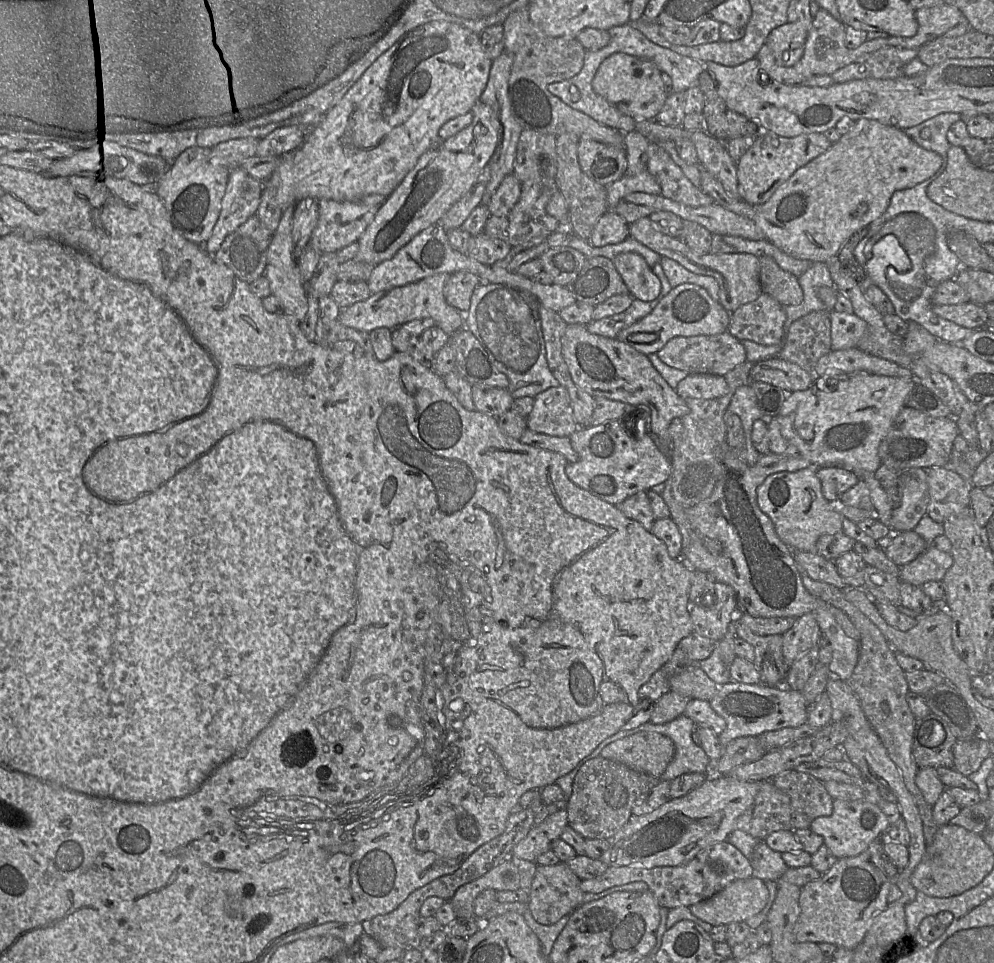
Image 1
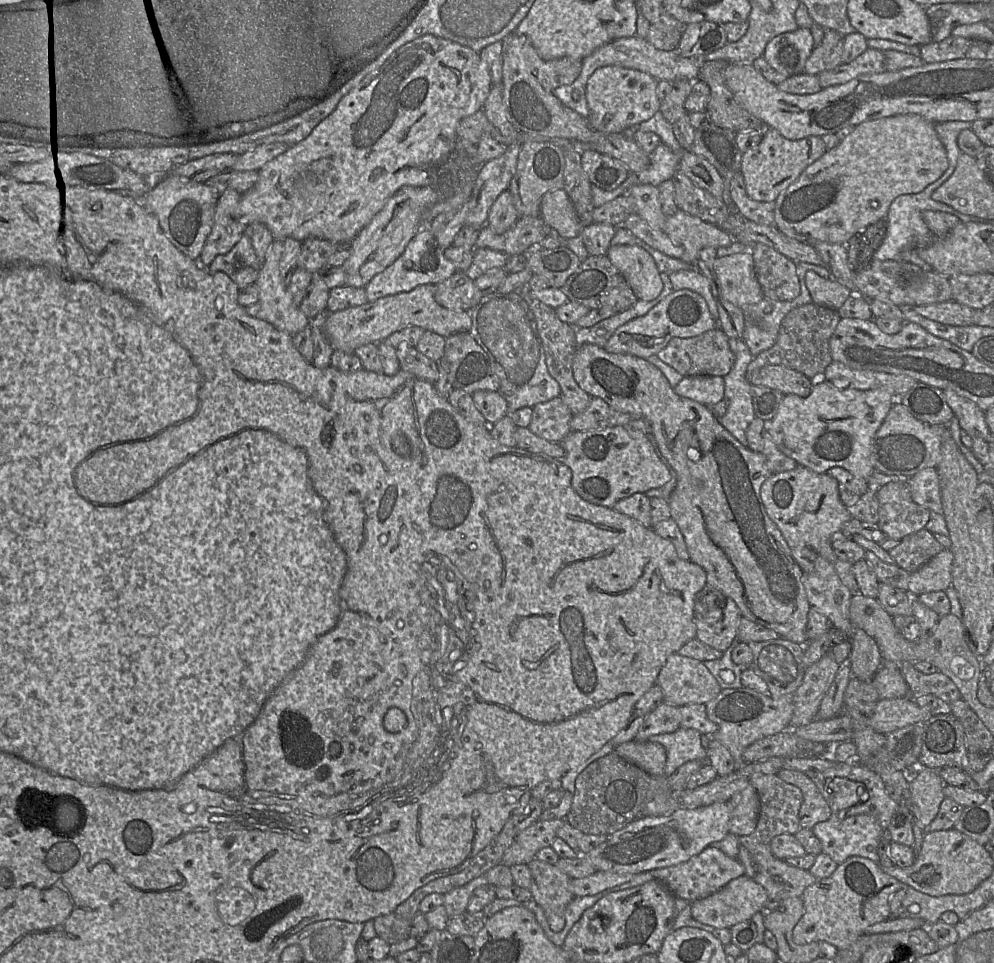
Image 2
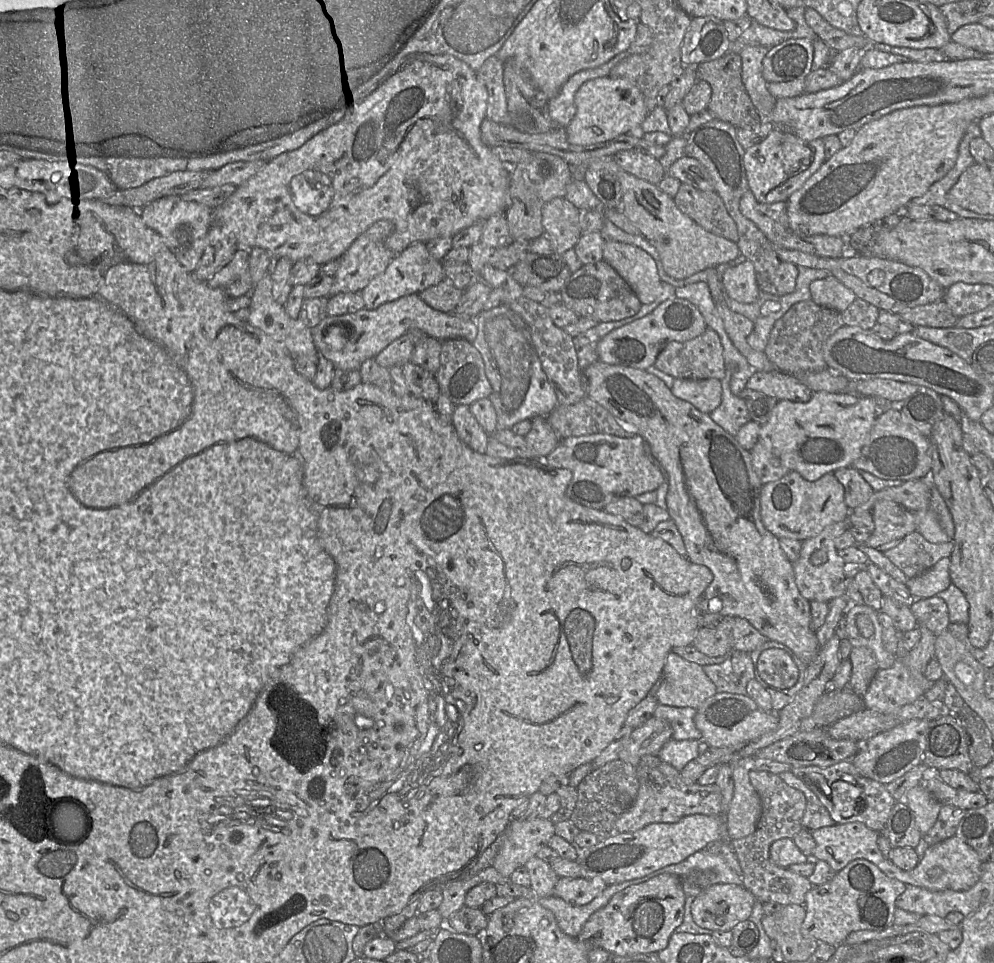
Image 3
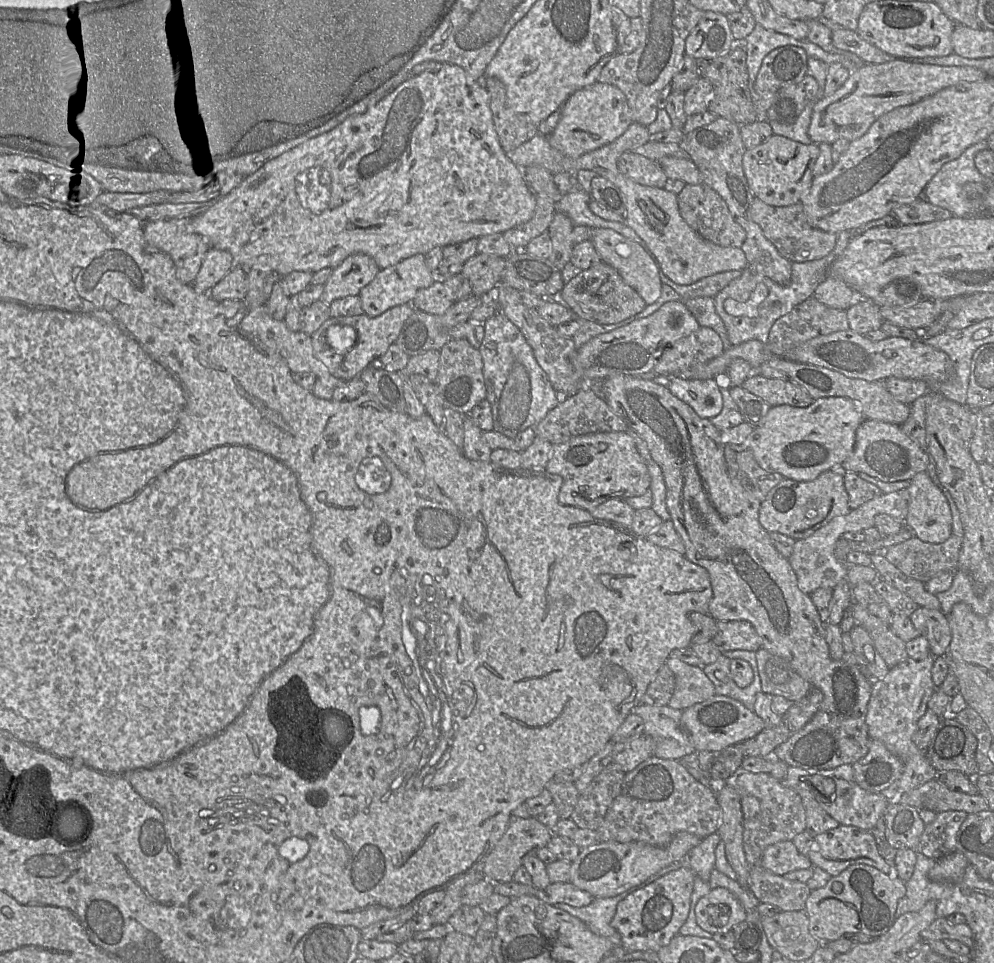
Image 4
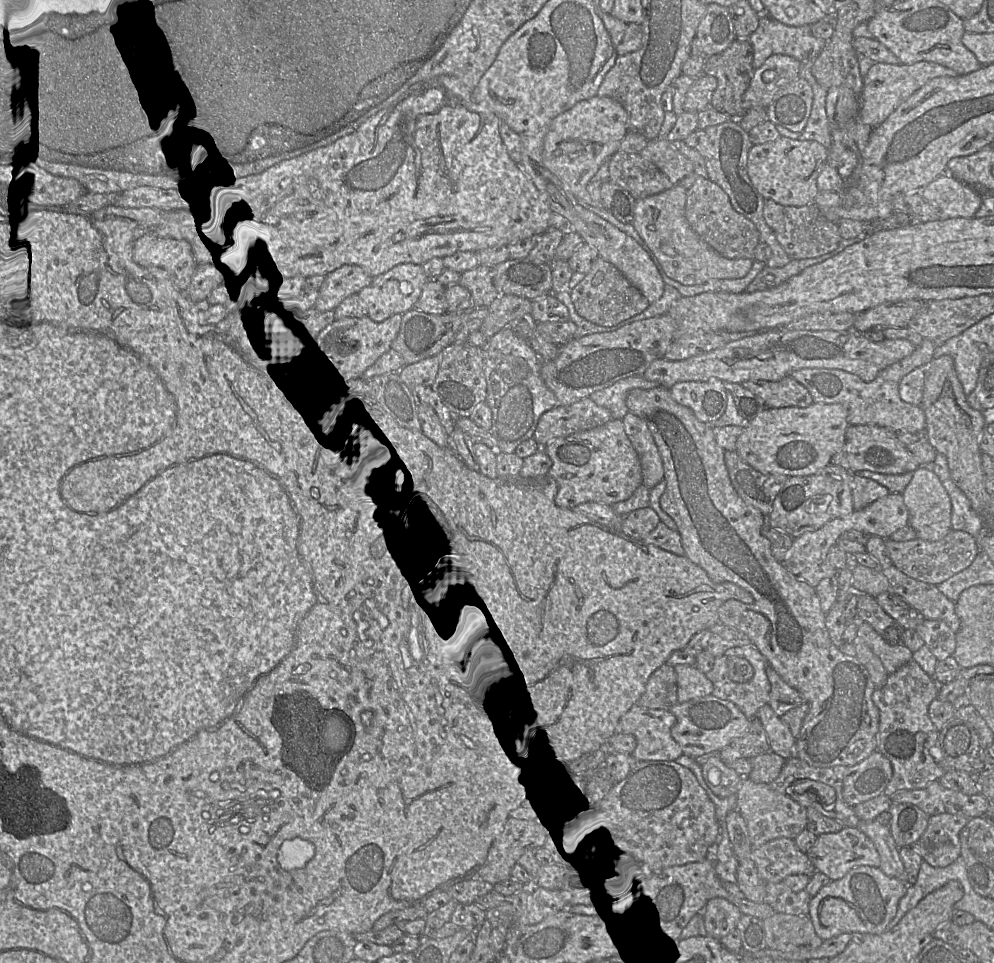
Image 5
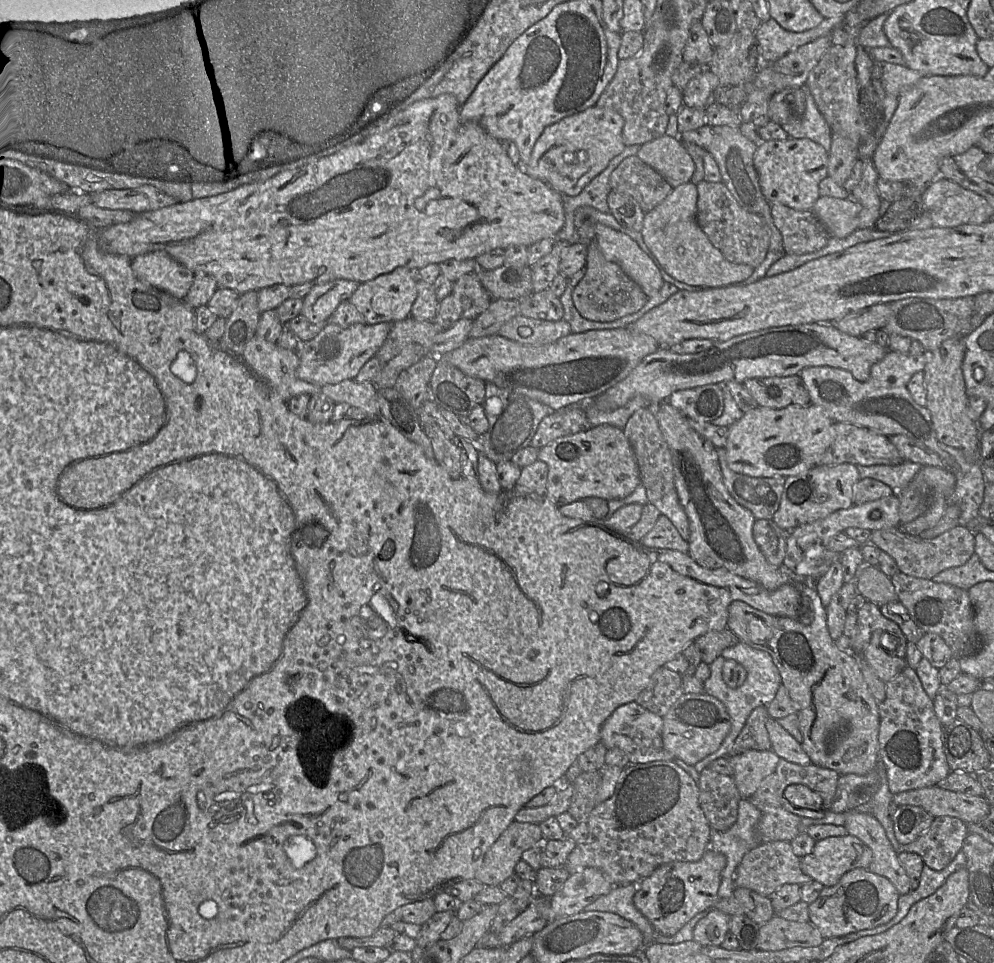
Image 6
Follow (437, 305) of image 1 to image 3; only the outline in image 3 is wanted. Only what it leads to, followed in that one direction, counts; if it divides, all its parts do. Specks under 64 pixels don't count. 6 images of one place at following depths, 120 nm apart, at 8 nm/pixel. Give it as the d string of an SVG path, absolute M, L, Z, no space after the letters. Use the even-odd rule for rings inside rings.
M419 294L403 296L397 300L384 303L373 310L364 308L355 313L337 316L327 315L311 330L312 340L318 354L331 361L337 369L359 370L365 360L376 357L391 342L413 329L425 332L428 336L441 342L452 338L463 338L473 343L478 333L475 317L460 317L456 313L444 313L435 310L426 304ZM341 325L350 328L350 338L345 348L335 351L327 344L326 336L329 328Z

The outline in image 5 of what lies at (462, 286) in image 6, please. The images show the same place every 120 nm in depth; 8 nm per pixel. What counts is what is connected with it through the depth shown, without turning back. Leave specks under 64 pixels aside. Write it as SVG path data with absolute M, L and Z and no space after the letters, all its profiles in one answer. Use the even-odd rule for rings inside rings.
M478 265L460 274L459 284L471 293L471 309L488 308L499 296L494 286L493 267Z

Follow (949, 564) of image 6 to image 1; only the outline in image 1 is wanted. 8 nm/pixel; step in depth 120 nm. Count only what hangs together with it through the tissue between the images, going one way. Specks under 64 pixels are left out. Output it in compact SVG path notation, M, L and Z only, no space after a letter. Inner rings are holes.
M912 531L892 533L892 542L884 550L886 556L902 567L917 558L929 544Z

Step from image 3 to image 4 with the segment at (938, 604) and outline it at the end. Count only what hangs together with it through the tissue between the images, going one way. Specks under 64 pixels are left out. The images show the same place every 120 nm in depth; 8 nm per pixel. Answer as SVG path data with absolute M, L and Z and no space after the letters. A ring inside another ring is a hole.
M918 607L910 620L929 643L930 653L935 657L946 655L951 643L951 630L947 616L941 610Z

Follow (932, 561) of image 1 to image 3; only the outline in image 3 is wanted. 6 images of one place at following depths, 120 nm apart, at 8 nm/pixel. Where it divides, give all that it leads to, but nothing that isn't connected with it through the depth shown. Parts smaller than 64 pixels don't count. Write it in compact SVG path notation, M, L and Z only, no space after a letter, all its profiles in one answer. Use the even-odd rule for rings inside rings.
M950 557L940 559L923 574L909 578L906 585L916 599L930 598L946 590L952 583Z

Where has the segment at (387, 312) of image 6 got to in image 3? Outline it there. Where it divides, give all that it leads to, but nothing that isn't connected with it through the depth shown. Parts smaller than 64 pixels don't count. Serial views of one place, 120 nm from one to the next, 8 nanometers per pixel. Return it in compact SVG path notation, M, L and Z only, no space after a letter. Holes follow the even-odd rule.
M414 242L401 253L395 255L386 270L375 276L361 291L365 308L373 310L403 296L420 294L427 288L440 283L445 277L444 263L431 256L425 242Z

